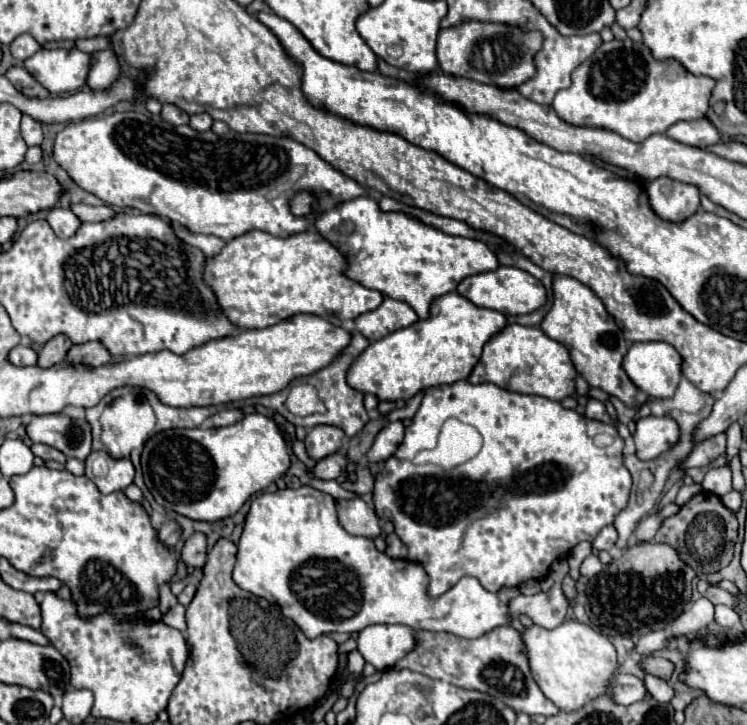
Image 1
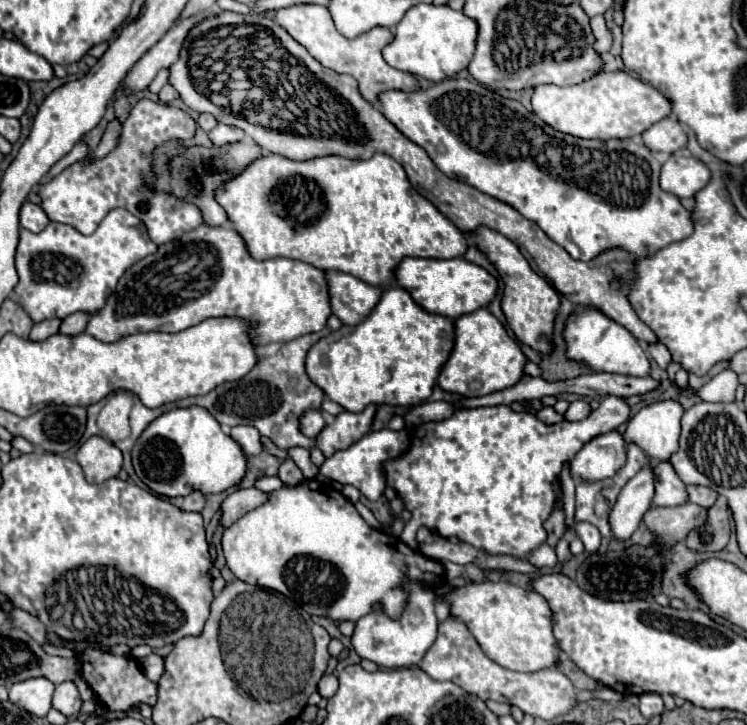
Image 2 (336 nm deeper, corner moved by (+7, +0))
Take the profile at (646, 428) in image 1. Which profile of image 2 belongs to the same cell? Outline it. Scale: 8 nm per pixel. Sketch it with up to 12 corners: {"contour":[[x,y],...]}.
{"contour":[[620,431],[594,437],[570,463],[584,481],[614,477],[626,465]]}

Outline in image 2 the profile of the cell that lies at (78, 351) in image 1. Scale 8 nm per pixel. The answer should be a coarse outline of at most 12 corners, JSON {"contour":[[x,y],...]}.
{"contour":[[200,225],[124,277],[86,333],[114,343],[210,317],[256,345],[322,331],[328,279]]}

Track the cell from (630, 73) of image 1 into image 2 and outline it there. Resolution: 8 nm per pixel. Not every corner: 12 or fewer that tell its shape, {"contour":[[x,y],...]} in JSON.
{"contour":[[600,69],[538,85],[532,109],[580,139],[630,139],[672,113],[656,87]]}

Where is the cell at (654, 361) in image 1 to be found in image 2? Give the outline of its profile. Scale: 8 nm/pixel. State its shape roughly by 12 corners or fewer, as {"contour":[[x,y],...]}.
{"contour":[[596,309],[566,321],[568,357],[594,371],[650,375],[632,333]]}

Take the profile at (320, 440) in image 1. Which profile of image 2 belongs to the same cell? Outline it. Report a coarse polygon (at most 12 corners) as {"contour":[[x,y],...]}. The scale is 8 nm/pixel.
{"contour":[[306,411],[300,417],[300,431],[314,437],[324,429],[320,411]]}

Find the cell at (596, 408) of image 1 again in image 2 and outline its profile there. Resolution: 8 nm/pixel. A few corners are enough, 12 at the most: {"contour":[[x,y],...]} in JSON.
{"contour":[[582,399],[572,401],[564,417],[582,421],[590,415],[590,405]]}

